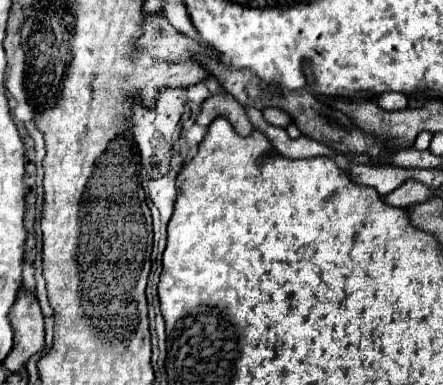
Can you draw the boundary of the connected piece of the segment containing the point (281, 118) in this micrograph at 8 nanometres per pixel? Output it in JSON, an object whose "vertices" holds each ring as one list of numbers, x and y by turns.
{"vertices":[[266,108,266,122,280,126,280,128,286,128,290,124,290,116,278,108]]}

